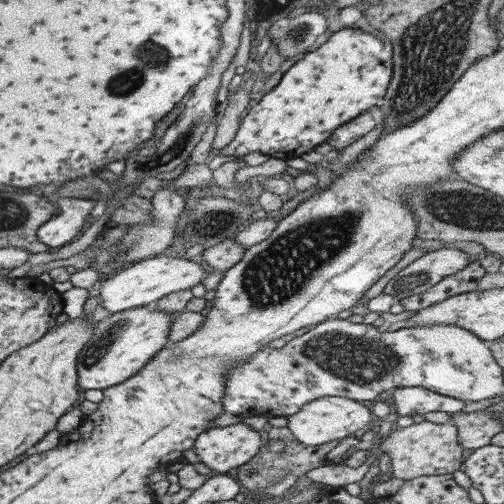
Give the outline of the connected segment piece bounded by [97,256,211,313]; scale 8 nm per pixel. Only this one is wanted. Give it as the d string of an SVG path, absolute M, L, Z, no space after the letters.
M167 256L149 257L141 260L133 266L128 266L121 270L119 274L109 276L103 280L99 286L100 306L108 313L131 310L131 308L141 308L150 302L158 302L163 296L170 295L171 292L182 291L201 284L203 278L211 272L209 268L201 268L199 264L183 260L181 258L169 258Z

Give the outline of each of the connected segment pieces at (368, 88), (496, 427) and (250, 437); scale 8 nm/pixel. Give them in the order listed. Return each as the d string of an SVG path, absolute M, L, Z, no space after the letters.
M346 28L333 32L325 44L317 50L305 54L299 62L295 62L279 80L279 84L262 96L255 105L243 113L234 139L220 149L218 155L242 157L248 152L261 152L281 160L300 157L312 150L347 120L359 116L377 104L379 96L385 94L385 88L391 78L391 43L379 40L371 34L357 28Z
M486 410L469 413L459 411L449 414L449 420L456 426L456 439L467 453L489 445L491 437L502 430L502 424L496 419L496 414Z
M243 423L217 425L197 435L192 444L198 462L225 474L244 465L261 446L259 433Z

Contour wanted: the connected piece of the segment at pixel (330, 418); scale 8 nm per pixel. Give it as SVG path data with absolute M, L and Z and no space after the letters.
M323 396L305 403L295 414L286 417L286 427L294 438L305 446L325 444L329 441L341 441L355 430L363 432L371 420L371 412L356 400L341 396Z

